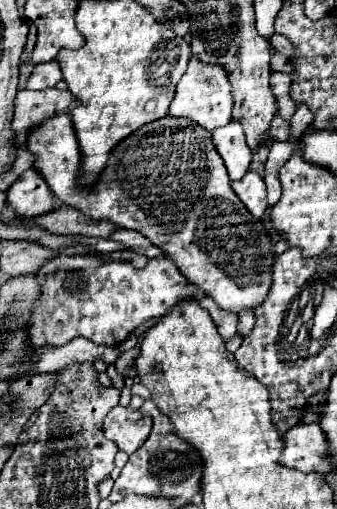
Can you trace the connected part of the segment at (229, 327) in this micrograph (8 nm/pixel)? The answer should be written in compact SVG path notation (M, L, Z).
M203 296L203 298L199 300L199 306L209 312L209 316L211 316L213 322L217 324L217 330L219 330L219 334L223 336L223 340L229 340L229 338L233 338L233 336L237 334L237 314L227 312L227 310L221 310L221 308L213 302L211 296Z

